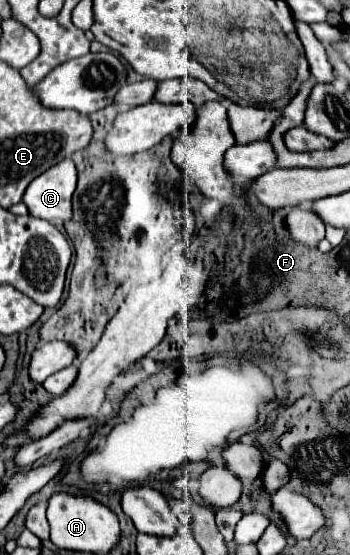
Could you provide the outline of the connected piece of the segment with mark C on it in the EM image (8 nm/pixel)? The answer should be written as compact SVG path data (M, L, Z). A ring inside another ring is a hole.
M71 159L61 161L55 169L47 169L43 177L35 177L23 195L29 213L45 221L71 219L71 195L75 191L77 171Z

